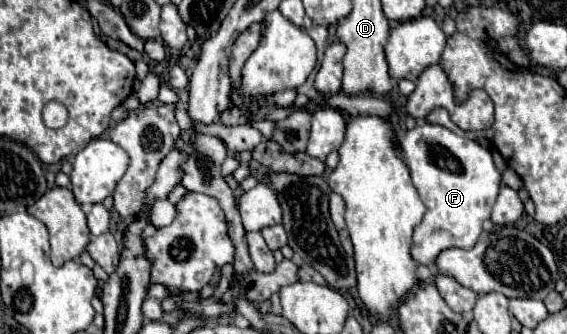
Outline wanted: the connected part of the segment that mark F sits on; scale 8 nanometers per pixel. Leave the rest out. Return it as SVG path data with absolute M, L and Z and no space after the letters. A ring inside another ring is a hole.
M432 123L416 125L406 131L400 145L412 181L426 205L424 219L414 229L412 259L420 265L432 265L444 249L470 249L482 235L482 223L490 217L500 187L500 171L494 167L490 151L472 139ZM420 139L424 139L426 145L418 145Z

